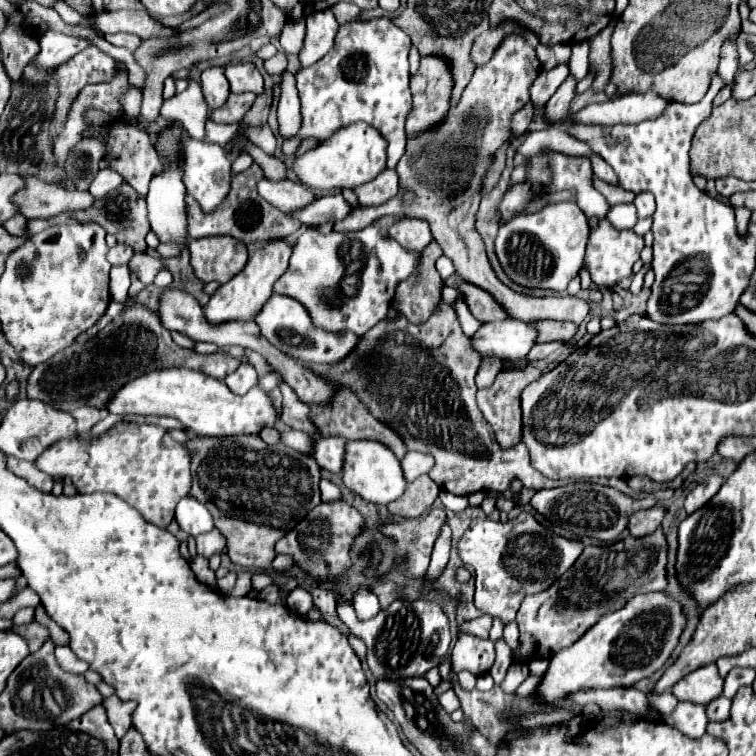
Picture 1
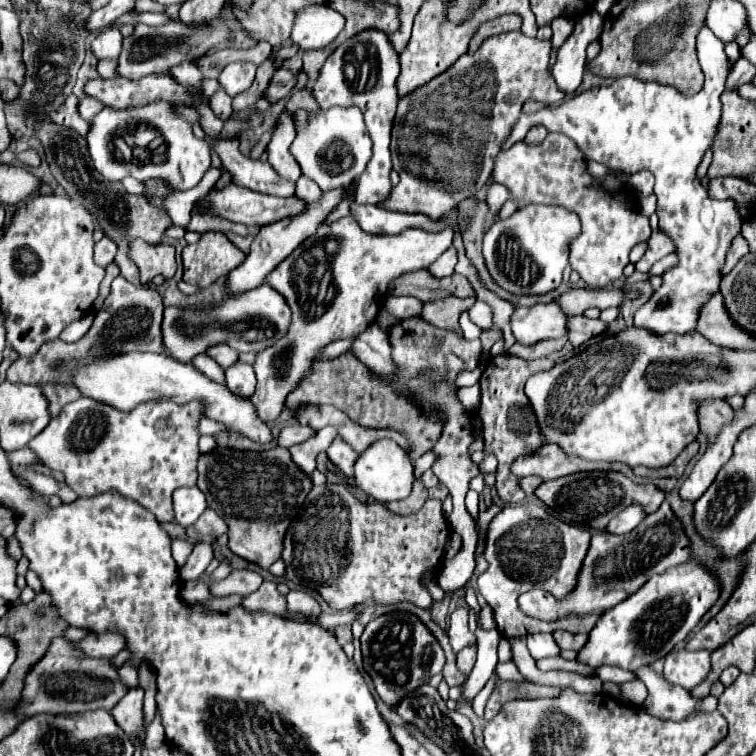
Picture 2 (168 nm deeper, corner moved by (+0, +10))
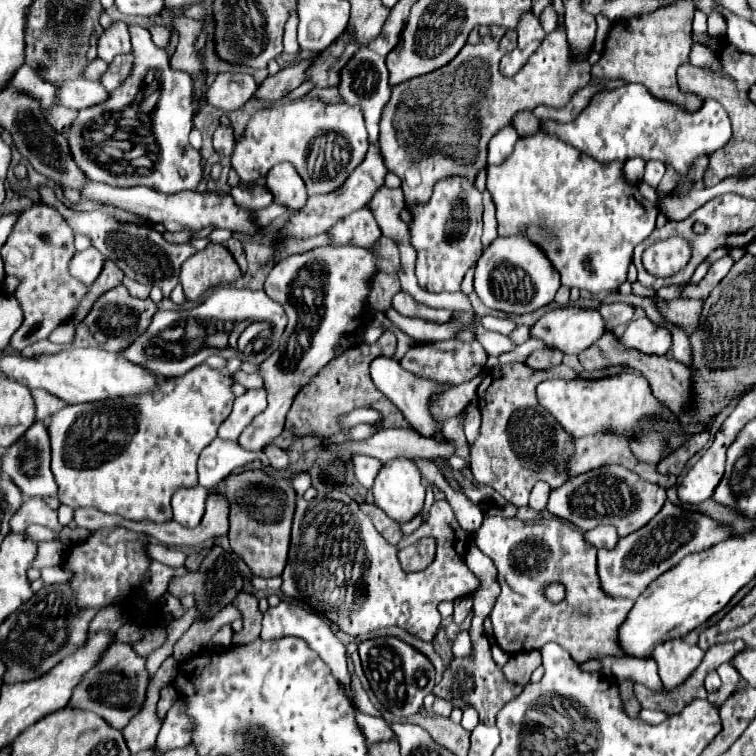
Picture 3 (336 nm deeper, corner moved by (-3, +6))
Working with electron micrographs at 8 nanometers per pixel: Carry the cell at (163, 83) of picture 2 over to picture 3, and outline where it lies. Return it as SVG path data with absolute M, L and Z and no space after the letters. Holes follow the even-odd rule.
M87 78L67 80L59 88L59 104L75 110L91 108L109 100L109 92L103 88L101 82L91 82Z

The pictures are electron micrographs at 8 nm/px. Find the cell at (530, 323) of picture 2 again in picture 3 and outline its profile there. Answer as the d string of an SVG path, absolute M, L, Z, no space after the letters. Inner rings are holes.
M597 295L585 296L573 306L555 306L553 310L545 312L531 326L531 338L541 340L547 348L561 350L565 354L579 354L583 348L589 348L605 332L605 324L599 314L601 299Z

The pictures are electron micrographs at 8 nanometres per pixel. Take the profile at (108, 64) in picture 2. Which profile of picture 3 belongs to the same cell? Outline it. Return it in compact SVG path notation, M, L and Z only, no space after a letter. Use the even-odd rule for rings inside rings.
M97 58L93 64L89 64L85 68L85 78L87 80L99 80L105 72L107 72L107 62L101 60L101 58Z

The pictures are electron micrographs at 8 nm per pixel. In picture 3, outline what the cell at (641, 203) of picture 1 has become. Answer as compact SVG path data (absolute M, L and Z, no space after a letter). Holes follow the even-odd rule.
M651 162L651 164L645 166L643 182L649 184L649 186L653 186L653 188L657 188L659 182L661 182L661 178L663 178L663 174L665 174L665 166L659 164L659 162Z

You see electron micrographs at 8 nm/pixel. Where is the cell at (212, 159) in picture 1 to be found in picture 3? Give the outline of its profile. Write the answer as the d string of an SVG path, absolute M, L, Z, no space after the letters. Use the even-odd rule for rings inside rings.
M136 25L129 31L135 57L133 74L139 72L145 76L129 76L125 84L111 94L107 104L79 110L79 116L69 130L75 162L89 180L109 186L147 186L161 194L195 190L203 180L203 168L199 150L185 142L189 120L193 120L191 76L183 70L173 70L165 62L165 52L154 44L148 30ZM145 86L147 102L143 98ZM129 106L131 120L125 116ZM123 138L129 138L129 150L123 148Z

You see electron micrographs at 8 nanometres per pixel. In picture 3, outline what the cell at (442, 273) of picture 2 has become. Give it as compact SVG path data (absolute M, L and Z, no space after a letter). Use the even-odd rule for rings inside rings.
M441 180L427 204L411 208L411 244L417 248L417 278L429 292L459 292L467 268L481 256L483 202L481 192L467 180Z

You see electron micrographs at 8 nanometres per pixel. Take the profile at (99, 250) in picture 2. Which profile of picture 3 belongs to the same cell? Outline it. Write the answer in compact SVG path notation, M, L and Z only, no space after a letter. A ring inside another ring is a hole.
M91 246L75 254L75 260L71 262L71 272L75 272L75 276L79 276L79 280L83 280L85 284L93 284L99 278L103 264L105 264L105 256Z

